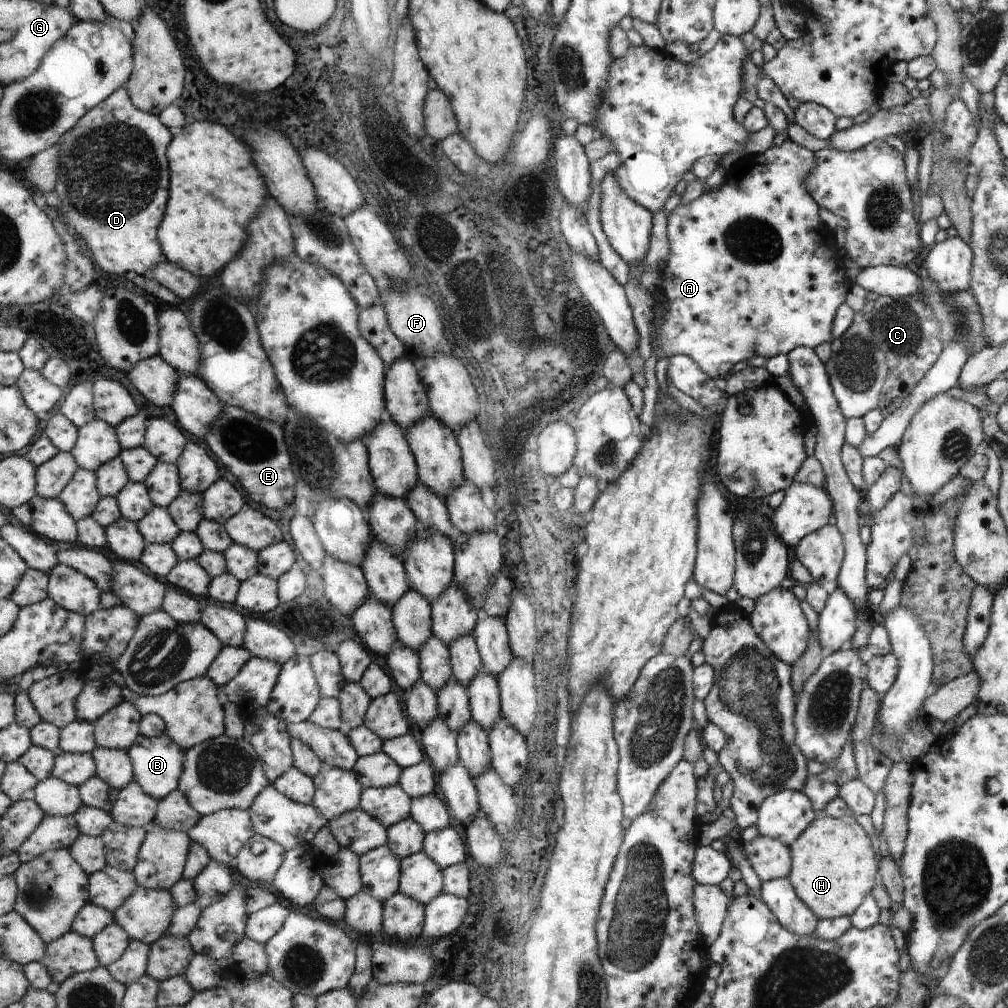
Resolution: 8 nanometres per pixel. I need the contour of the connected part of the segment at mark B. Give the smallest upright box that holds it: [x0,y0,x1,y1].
[129,732,187,802]

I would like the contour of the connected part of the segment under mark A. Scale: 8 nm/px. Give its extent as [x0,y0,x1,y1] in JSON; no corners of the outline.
[652,138,850,379]

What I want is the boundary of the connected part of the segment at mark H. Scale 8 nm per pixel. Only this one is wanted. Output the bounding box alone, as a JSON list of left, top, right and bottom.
[789,816,878,918]

